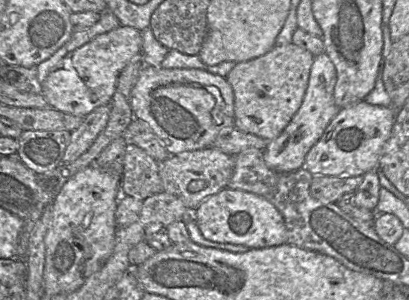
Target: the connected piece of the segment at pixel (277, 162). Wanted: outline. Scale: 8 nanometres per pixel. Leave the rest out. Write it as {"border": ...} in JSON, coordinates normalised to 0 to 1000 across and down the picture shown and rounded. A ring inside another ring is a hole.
{"border":[[[795,173],[770,187],[736,357],[687,447],[658,470],[650,497],[643,503],[645,537],[663,567],[685,577],[709,577],[743,557],[751,510],[785,460],[804,410],[831,367],[817,337],[822,273],[822,227],[804,187]]]}

